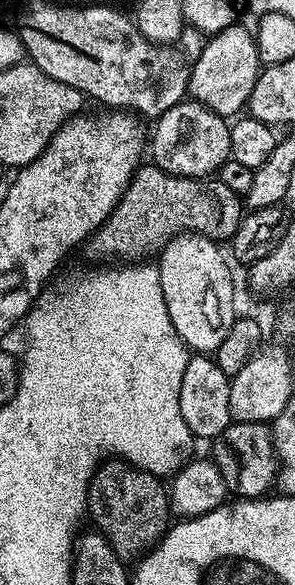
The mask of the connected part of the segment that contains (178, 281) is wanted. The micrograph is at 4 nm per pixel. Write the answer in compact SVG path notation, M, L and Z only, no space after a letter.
M183 233L170 240L156 263L160 289L164 289L164 305L168 305L168 317L182 342L194 353L217 352L236 318L234 279L218 247L221 246L208 237Z

